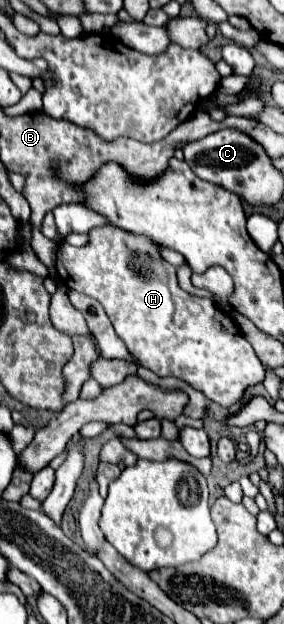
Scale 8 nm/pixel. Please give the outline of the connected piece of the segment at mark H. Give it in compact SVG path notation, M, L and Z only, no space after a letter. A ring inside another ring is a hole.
M111 224L93 228L89 232L89 242L85 246L81 248L69 244L59 246L55 268L59 278L65 280L67 288L85 292L87 296L101 302L117 336L125 342L127 350L137 358L139 366L153 370L157 376L181 378L189 382L193 388L205 392L207 398L215 400L221 406L231 406L243 396L243 392L249 386L263 382L265 366L257 358L251 344L243 340L235 322L227 318L227 314L219 310L213 300L197 298L181 290L177 284L175 266L171 266L169 274L167 262L161 258L159 252L159 244L155 244L149 236L133 234Z

